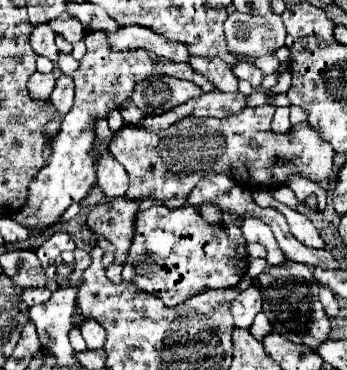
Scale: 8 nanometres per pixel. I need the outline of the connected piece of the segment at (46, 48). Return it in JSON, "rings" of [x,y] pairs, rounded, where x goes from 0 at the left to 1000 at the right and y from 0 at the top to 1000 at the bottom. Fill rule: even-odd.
{"rings":[[[112,65],[89,86],[89,130],[101,146],[135,151],[153,173],[164,173],[164,124],[159,124],[159,86],[141,76],[141,65]]]}

